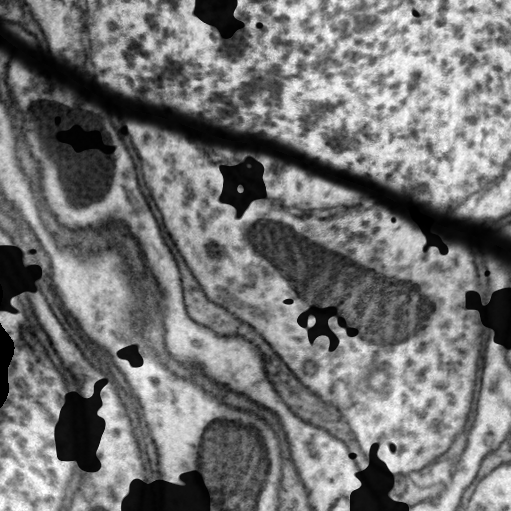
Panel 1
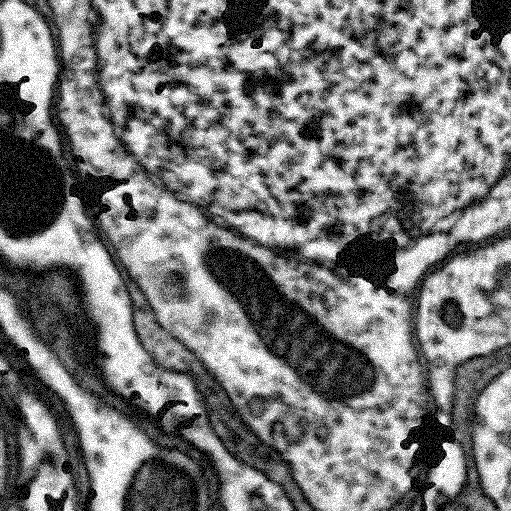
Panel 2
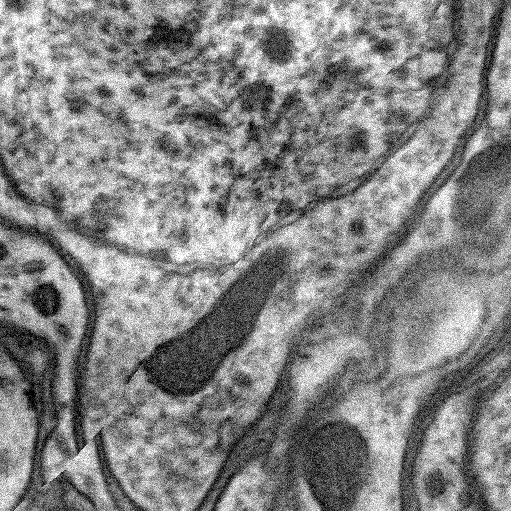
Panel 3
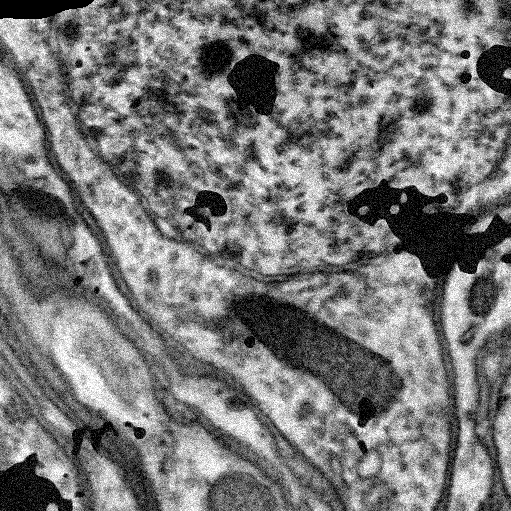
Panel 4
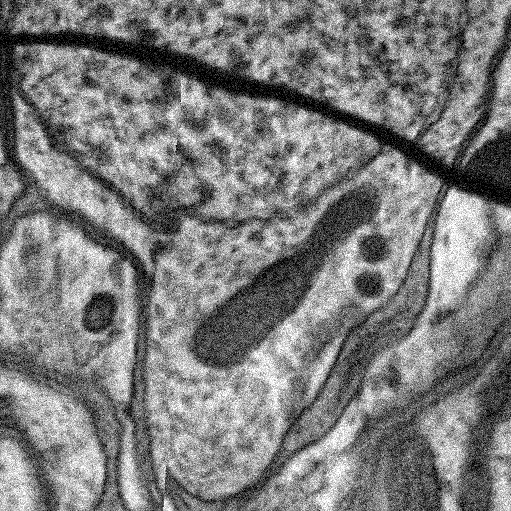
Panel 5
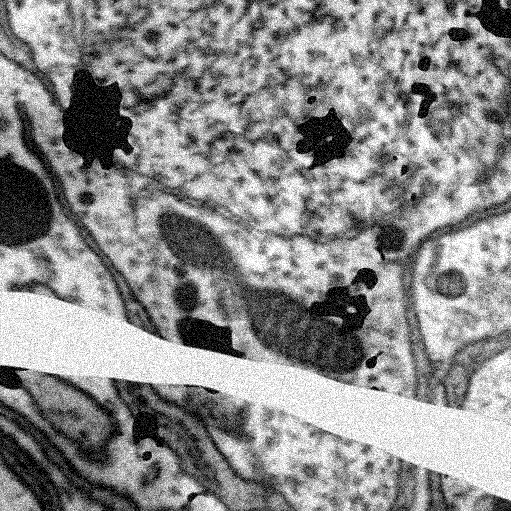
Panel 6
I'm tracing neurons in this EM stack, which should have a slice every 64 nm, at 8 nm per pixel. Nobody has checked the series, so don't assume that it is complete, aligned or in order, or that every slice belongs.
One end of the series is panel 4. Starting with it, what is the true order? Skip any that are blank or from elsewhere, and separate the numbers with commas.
4, 3, 1, 2, 5, 6

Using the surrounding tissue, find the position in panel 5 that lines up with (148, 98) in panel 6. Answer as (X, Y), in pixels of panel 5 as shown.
(407, 87)

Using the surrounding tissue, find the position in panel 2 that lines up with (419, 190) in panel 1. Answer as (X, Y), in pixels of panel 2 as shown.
(408, 203)

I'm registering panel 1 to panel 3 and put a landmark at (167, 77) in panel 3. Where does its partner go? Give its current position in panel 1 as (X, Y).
(356, 62)

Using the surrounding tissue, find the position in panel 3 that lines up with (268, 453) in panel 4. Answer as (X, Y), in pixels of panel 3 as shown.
(292, 404)

